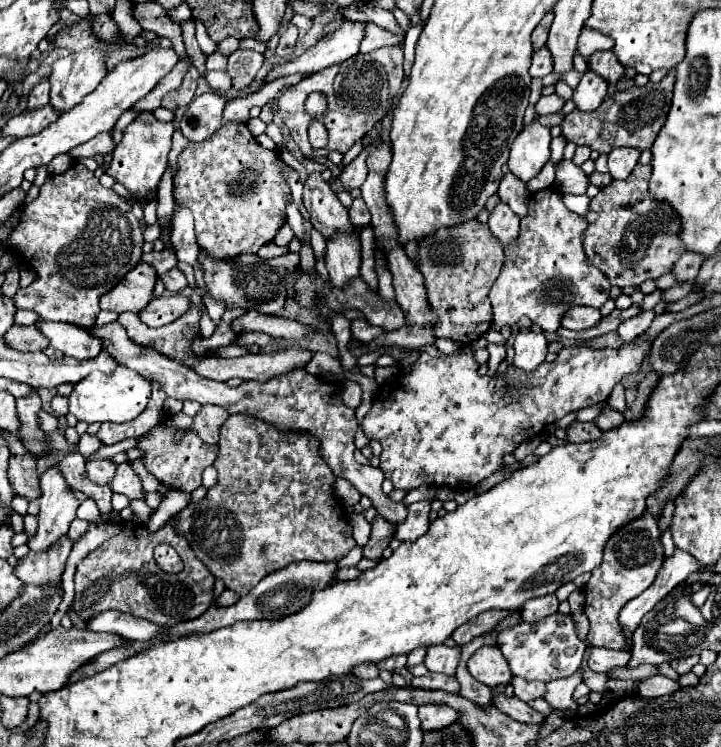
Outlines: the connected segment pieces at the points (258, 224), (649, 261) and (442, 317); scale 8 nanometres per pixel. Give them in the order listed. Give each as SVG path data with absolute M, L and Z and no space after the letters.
M227 123L205 143L189 143L181 151L173 179L175 209L191 209L195 217L197 245L213 255L213 259L235 259L241 253L257 253L259 247L273 241L285 223L285 205L289 197L289 185L285 183L279 165L279 153L263 149L245 123Z
M637 165L625 181L613 181L601 187L591 199L589 211L585 213L587 229L583 231L583 249L591 265L595 265L611 285L639 287L647 279L657 279L671 271L671 265L685 251L679 229L681 221L677 213L661 201L653 201L647 191L651 177L649 165Z
M469 221L469 223L463 223L459 227L451 227L445 231L439 229L435 235L419 241L417 251L419 251L419 259L421 259L419 271L425 277L429 303L431 303L433 311L439 315L439 323L435 327L437 335L445 337L445 339L453 339L457 343L477 341L481 335L485 335L489 331L491 317L493 317L491 303L489 303L487 295L489 295L489 289L495 283L495 279L501 271L501 265L503 265L503 259L499 263L499 255L503 255L503 249L499 251L497 237L489 231L487 225L483 225L479 221Z

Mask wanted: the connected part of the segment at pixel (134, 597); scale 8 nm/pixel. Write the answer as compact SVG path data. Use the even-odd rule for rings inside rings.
M171 523L163 525L157 533L147 533L145 525L127 527L127 535L121 539L105 541L97 551L89 553L79 565L75 573L75 601L73 611L79 615L83 623L97 617L103 611L115 609L121 613L129 613L157 625L177 625L189 619L201 617L211 601L213 601L213 583L215 577L207 571L207 567L193 555L185 537L179 537ZM163 541L171 543L179 557L185 563L185 569L177 575L169 575L161 571L153 559L153 547Z

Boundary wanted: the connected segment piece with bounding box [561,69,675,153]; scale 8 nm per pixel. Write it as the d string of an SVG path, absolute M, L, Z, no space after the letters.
M671 69L659 83L647 83L645 87L631 87L627 91L617 91L615 95L607 95L595 111L579 111L573 109L565 121L561 123L561 135L565 141L575 145L587 145L597 153L609 153L609 147L633 147L639 151L651 149L659 129L663 127L675 85L675 69Z

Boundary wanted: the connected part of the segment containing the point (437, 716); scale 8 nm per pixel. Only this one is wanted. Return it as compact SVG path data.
M421 705L419 707L419 719L421 719L421 727L423 731L429 729L441 729L441 727L449 727L451 723L455 723L461 717L461 713L449 705Z

